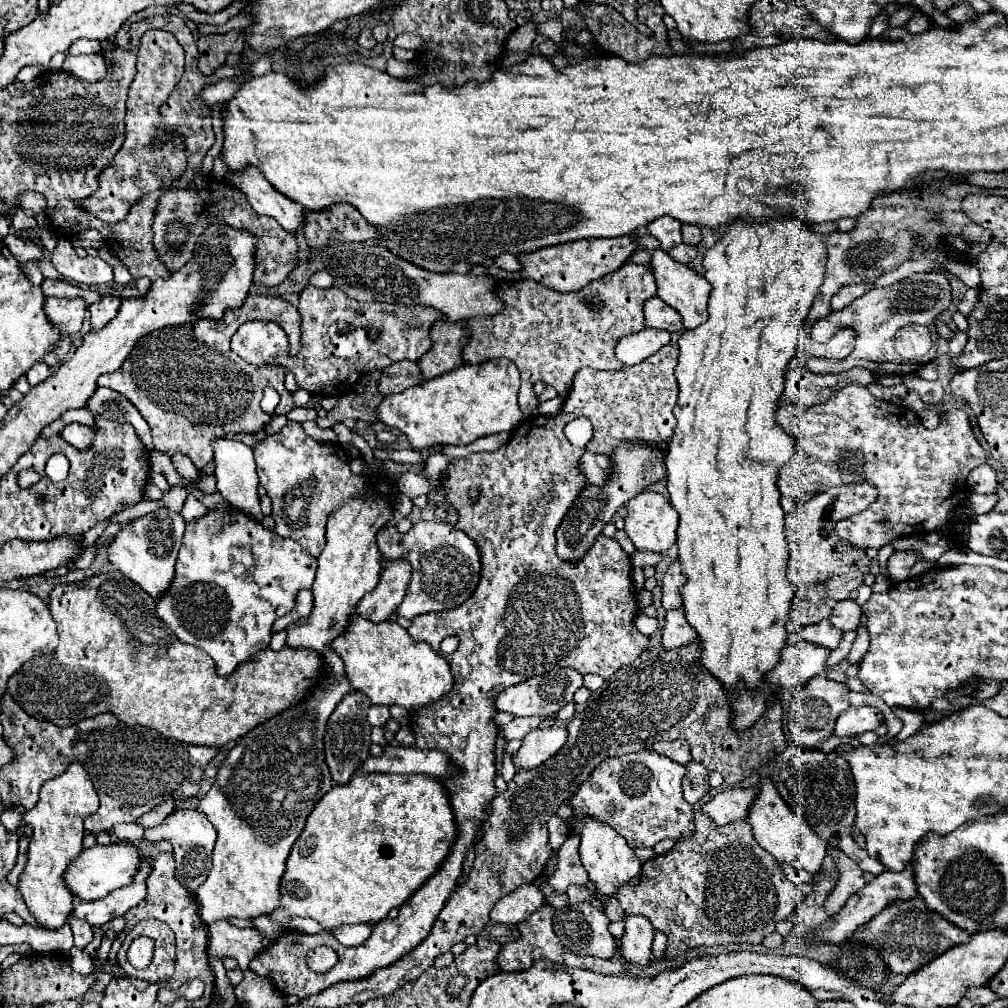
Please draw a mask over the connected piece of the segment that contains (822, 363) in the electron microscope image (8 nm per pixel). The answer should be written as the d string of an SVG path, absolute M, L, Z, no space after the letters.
M919 273L889 287L875 287L863 297L855 299L841 311L831 311L825 319L815 321L813 339L817 343L829 341L839 329L849 327L855 333L853 353L845 361L807 359L803 365L811 373L841 373L853 367L865 367L877 377L881 375L911 375L923 363L929 363L937 351L935 319L951 301L951 285L943 273Z

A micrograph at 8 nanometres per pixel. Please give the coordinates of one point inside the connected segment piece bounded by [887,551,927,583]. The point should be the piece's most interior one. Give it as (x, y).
(899, 563)

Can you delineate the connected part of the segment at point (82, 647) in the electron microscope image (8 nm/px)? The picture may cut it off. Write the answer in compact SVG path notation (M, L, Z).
M119 571L101 573L79 583L55 585L49 595L49 611L57 623L59 645L47 655L34 657L33 671L31 663L25 663L9 679L9 693L31 717L51 721L59 727L71 727L83 719L113 713L125 723L157 729L165 737L183 743L223 747L303 701L315 687L315 681L323 675L323 659L319 655L315 657L313 649L283 647L281 651L273 651L267 647L257 653L255 659L239 665L233 675L219 677L211 657L197 647L181 643L157 617L155 599Z

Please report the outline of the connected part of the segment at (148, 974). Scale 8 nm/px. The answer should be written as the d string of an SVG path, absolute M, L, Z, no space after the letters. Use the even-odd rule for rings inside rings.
M147 919L147 921L137 923L133 931L125 937L121 949L117 951L117 963L125 965L125 971L129 977L139 977L145 981L167 981L175 965L175 937L171 929L163 921L157 921L157 919ZM137 935L147 935L155 943L153 961L149 963L147 969L141 969L141 971L135 969L127 959L127 949Z

